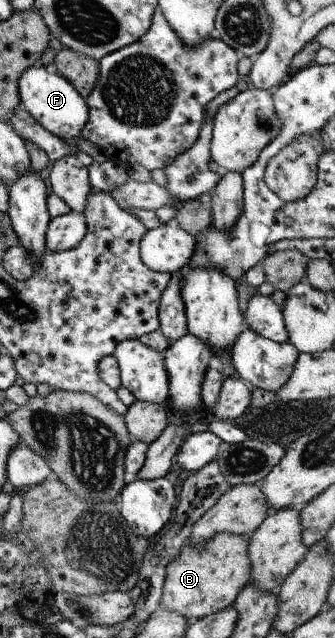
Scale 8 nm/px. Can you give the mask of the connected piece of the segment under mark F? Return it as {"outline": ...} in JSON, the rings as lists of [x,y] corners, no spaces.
{"outline":[[[35,65],[26,69],[18,81],[20,103],[35,121],[48,132],[70,143],[80,137],[88,123],[89,108],[87,99],[80,94],[73,83],[66,80],[54,68]]]}

